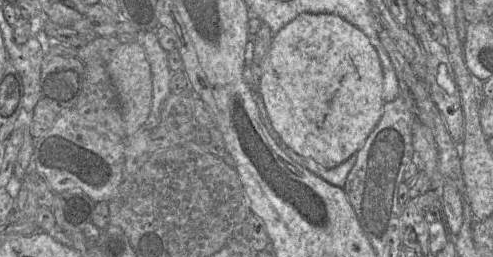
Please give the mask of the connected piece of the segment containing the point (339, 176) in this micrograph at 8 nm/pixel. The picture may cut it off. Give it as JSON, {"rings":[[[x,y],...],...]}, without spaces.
{"rings":[[[272,131],[272,133],[276,136],[276,138],[282,142],[284,148],[285,148],[285,152],[287,153],[287,155],[294,160],[295,162],[297,162],[298,164],[300,164],[301,166],[305,167],[306,169],[308,169],[309,171],[311,171],[312,173],[316,174],[317,176],[319,176],[320,178],[324,179],[325,181],[327,181],[328,183],[330,183],[331,185],[343,188],[345,183],[346,183],[346,179],[350,173],[350,171],[352,170],[355,162],[356,162],[356,155],[351,156],[349,159],[347,159],[345,162],[343,162],[342,164],[334,167],[334,168],[324,168],[323,166],[321,166],[320,164],[318,164],[317,162],[315,162],[313,159],[311,158],[307,158],[304,156],[299,155],[298,153],[296,153],[294,150],[292,150],[290,147],[288,147],[280,138],[280,136],[278,135],[278,133],[276,131]]]}

